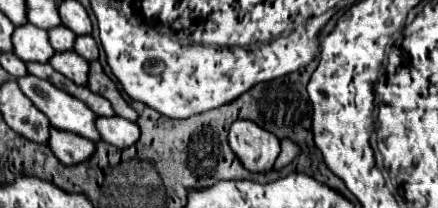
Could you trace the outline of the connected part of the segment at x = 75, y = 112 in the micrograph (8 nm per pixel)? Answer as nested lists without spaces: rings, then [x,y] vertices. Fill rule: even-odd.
[[[32,74],[18,78],[16,82],[20,90],[32,100],[32,104],[48,116],[56,130],[72,132],[92,142],[100,142],[100,134],[94,124],[96,114],[84,106],[84,102],[68,96],[68,92],[58,90],[48,80],[36,78]]]

